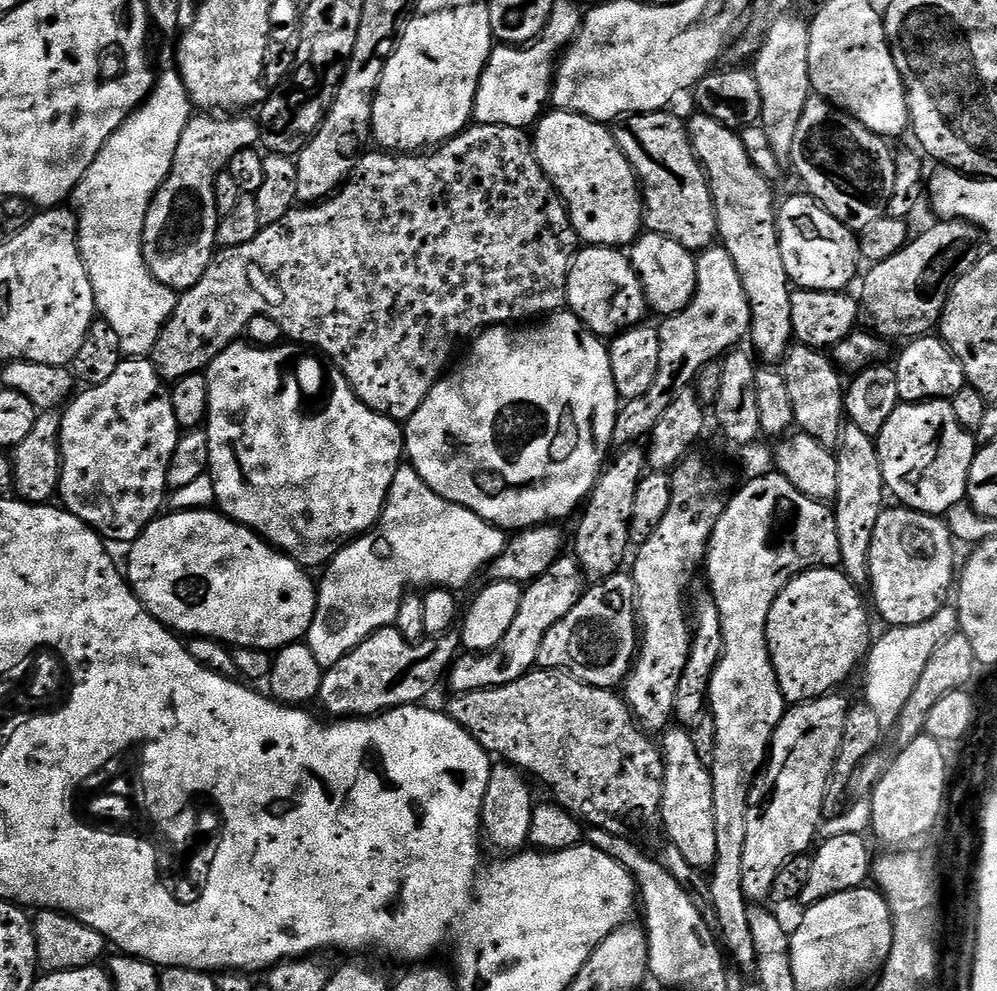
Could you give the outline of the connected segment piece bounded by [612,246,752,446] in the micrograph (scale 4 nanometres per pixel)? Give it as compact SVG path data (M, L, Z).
M713 246L699 253L696 256L696 273L696 294L690 306L667 317L659 325L658 375L650 385L650 390L646 390L642 398L626 400L620 405L612 435L613 445L636 446L645 438L651 437L654 426L658 426L662 414L666 414L670 402L674 402L678 394L693 387L697 374L706 365L719 361L725 354L743 345L740 343L743 340L745 343L752 331L746 286L742 286L742 278L738 278L738 266L734 266L734 258L730 258L728 251L722 246Z

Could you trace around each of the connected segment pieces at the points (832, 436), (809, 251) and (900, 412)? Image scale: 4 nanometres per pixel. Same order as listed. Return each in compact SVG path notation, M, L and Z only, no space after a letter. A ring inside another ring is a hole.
M796 344L788 349L788 355L782 361L782 373L786 387L790 390L795 427L822 446L835 449L844 434L846 423L844 411L846 380L843 380L845 377L841 369L836 367L827 351Z
M801 194L790 197L785 204L783 201L776 213L776 229L786 274L797 289L843 292L849 287L856 267L862 264L857 233L842 226L813 196Z
M926 400L922 404L905 404L901 402L894 410L894 414L890 414L890 419L886 422L886 426L882 426L880 435L875 437L876 449L878 450L878 458L882 466L882 478L884 479L885 489L889 493L892 492L897 496L899 503L905 508L913 508L915 512L925 512L931 516L943 517L944 512L951 510L955 504L964 504L968 495L968 479L970 478L970 466L974 462L978 451L978 441L973 433L968 432L958 422L958 418L954 418L954 406L951 400Z

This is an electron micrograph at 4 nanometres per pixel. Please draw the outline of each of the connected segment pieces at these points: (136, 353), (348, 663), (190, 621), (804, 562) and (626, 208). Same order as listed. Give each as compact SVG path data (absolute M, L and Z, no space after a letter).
M161 71L157 75L156 83L147 100L111 136L106 146L102 146L98 158L94 158L90 170L86 170L74 193L80 253L90 274L96 310L99 319L114 326L115 332L118 333L121 353L128 358L144 358L151 353L162 334L164 323L174 314L178 299L178 294L173 288L162 286L162 282L158 282L150 274L144 257L146 216L152 199L156 197L165 178L170 174L174 150L178 150L178 138L182 138L182 130L186 130L189 120L194 115L194 105L188 97L187 90L182 86L172 88L172 80L174 84L173 73L171 76L170 73Z
M395 626L379 628L344 655L342 662L325 671L318 704L332 718L367 718L389 712L391 708L420 704L442 684L461 648L460 637L456 634L414 642L408 641Z
M197 508L195 512L169 511L161 514L155 520L150 521L142 530L142 534L137 540L133 540L128 552L128 568L126 567L126 579L132 585L133 592L136 593L140 603L151 616L158 622L162 622L166 627L171 628L177 634L183 634L188 638L205 636L211 640L219 640L225 646L237 648L256 648L265 650L279 650L288 644L295 644L303 641L308 635L308 628L312 625L312 619L316 613L316 593L318 591L314 580L311 580L309 573L301 568L296 561L291 560L286 553L279 548L273 548L263 536L247 528L245 524L239 524L236 520L231 520L219 510L209 510L207 508Z
M774 471L766 474L765 477L753 476L744 480L745 484L735 493L731 493L728 505L724 508L722 518L718 518L718 522L712 531L712 539L708 542L708 554L706 557L706 572L708 568L708 580L712 596L716 599L718 606L718 614L722 622L722 638L724 639L724 649L722 650L722 658L718 662L718 666L714 670L714 674L708 683L708 702L707 707L712 712L712 721L710 727L716 738L716 745L712 747L712 758L710 761L710 771L712 773L712 785L714 786L714 830L718 833L718 850L716 851L716 861L710 869L710 899L712 902L712 912L715 927L718 929L719 939L722 941L723 947L726 949L727 955L730 957L731 963L736 966L744 966L740 964L755 965L756 951L754 950L754 934L750 930L750 907L749 901L744 899L744 891L742 890L742 854L746 847L746 822L750 811L750 803L748 799L752 796L752 776L759 777L762 769L765 767L768 759L768 754L772 746L772 739L776 733L776 728L782 722L786 711L786 701L782 690L778 686L778 678L776 671L772 665L770 658L770 650L768 649L768 639L766 638L766 622L770 618L770 606L774 606L774 602L778 598L778 594L782 594L782 590L794 577L800 576L803 572L810 568L834 568L840 563L840 550L838 548L838 526L836 525L836 517L833 509L827 503L811 500L806 494L802 494L793 484L791 484L782 473Z
M548 110L534 125L534 147L542 170L563 198L576 235L585 245L623 249L636 243L644 228L642 189L636 171L605 125L573 112Z

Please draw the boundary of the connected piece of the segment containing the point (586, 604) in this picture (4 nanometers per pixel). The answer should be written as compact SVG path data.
M621 570L591 585L574 609L547 631L537 658L543 671L565 671L586 685L617 689L639 653L639 611L631 575Z

